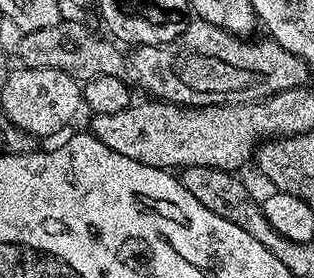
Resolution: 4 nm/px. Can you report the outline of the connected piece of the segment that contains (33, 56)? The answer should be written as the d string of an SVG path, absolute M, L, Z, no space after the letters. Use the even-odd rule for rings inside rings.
M63 19L55 23L55 27L43 27L43 31L26 33L21 40L19 50L20 64L24 68L51 67L55 71L63 71L82 83L95 79L99 75L115 75L125 77L127 73L127 57L121 54L122 46L114 43L108 36L100 37L92 33L81 21Z

